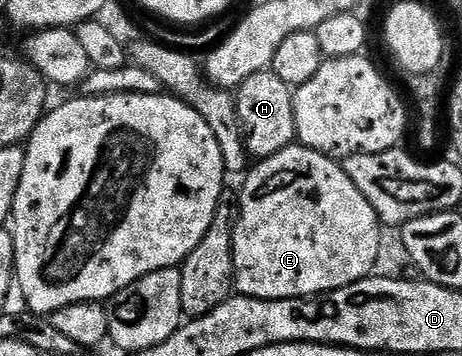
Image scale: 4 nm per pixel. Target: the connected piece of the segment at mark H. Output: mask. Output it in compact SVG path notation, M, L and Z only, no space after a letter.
M268 69L253 73L253 77L245 77L235 95L235 108L239 114L248 156L256 160L268 159L296 142L293 89L288 83L281 81L275 71Z

